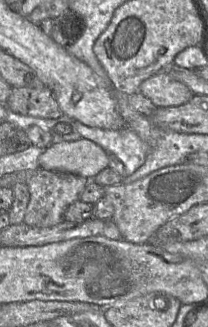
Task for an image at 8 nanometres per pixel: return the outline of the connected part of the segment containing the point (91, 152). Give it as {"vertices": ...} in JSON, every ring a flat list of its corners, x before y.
{"vertices":[[82,138,76,141,52,143,38,159,39,168,61,171,93,179,109,167,108,153,95,142]]}

